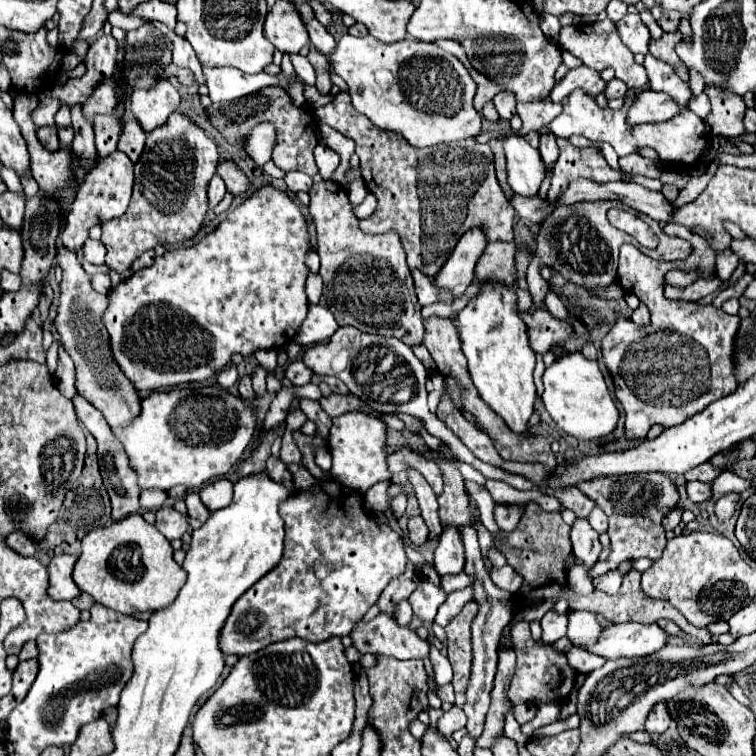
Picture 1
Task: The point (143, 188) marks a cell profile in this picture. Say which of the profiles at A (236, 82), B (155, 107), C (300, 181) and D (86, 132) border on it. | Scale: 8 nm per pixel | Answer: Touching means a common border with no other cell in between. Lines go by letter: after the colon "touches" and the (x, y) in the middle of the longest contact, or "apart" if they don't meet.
A: apart
B: touches (164, 122)
C: apart
D: apart

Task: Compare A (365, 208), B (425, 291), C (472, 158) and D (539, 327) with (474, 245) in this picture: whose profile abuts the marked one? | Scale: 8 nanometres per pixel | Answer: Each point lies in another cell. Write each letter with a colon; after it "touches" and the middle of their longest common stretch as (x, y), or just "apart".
A: apart
B: touches (442, 288)
C: touches (457, 243)
D: apart

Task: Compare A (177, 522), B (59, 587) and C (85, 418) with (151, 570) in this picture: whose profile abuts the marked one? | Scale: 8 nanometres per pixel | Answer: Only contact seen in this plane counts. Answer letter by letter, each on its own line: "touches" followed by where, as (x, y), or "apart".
A: touches (161, 533)
B: touches (73, 577)
C: touches (126, 516)

